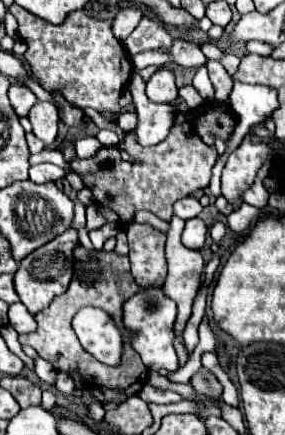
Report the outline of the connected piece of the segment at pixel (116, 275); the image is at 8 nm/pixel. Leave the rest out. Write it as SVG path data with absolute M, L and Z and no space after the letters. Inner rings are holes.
M79 245L75 249L75 265L73 265L73 269L75 269L75 275L73 275L71 285L67 287L67 293L61 295L61 297L55 297L55 301L47 309L43 309L41 313L35 315L37 331L31 333L31 335L19 335L21 345L31 345L39 353L39 357L47 359L57 371L63 371L67 375L71 371L77 371L83 379L91 379L91 381L83 383L87 387L105 387L105 389L125 391L133 383L143 385L145 379L147 379L147 367L143 365L138 353L131 349L131 334L121 323L121 313L123 313L121 305L139 289L139 285L133 281L133 275L129 271L129 257L119 257L115 253L103 253L103 251L91 253L91 251L87 251L85 247ZM87 305L99 307L107 315L111 315L115 325L121 331L123 354L121 355L121 363L115 365L115 367L105 365L105 363L97 361L93 355L89 355L81 347L81 343L77 341L77 335L73 333L71 319L81 307L87 307Z

